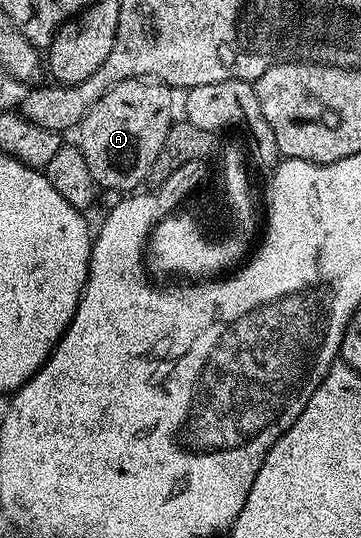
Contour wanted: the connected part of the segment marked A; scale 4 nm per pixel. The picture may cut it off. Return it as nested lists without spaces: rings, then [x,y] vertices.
[[[127,79],[114,85],[114,89],[86,113],[78,128],[78,146],[82,157],[86,157],[86,166],[90,168],[90,177],[94,177],[97,188],[109,187],[112,191],[120,191],[116,193],[132,193],[143,179],[145,182],[151,176],[162,141],[166,141],[166,133],[170,133],[174,122],[172,95],[173,88],[165,83]]]

